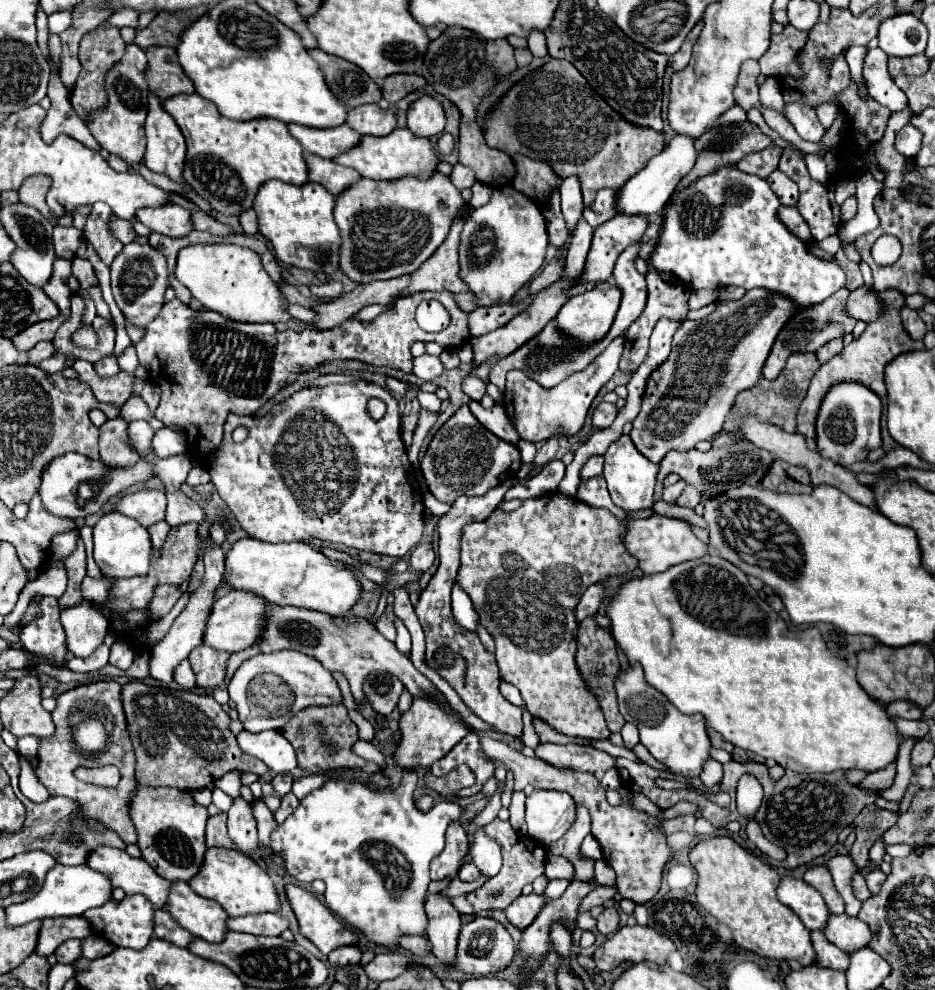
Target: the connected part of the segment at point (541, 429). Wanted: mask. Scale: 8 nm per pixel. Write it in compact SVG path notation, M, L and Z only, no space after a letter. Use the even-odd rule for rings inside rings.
M625 336L615 338L585 370L571 374L567 380L563 380L561 384L557 384L551 390L543 388L541 384L537 384L523 372L515 372L515 370L509 372L507 374L509 384L505 386L503 406L507 410L509 420L513 422L515 430L523 432L525 440L541 440L541 442L547 440L547 436L551 436L551 432L555 432L555 428L563 428L563 432L567 432L567 436L577 434L585 422L585 416L587 416L587 410L589 410L593 398L607 384L607 380L617 372L625 340L627 340Z

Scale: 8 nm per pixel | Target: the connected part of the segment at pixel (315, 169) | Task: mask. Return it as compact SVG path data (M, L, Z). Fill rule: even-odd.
M307 154L305 162L309 168L309 180L325 186L335 196L359 178L359 172L355 172L353 168L335 164L333 160L325 160L321 156Z

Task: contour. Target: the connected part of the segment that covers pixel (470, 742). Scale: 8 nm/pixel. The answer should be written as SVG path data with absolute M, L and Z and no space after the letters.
M467 734L457 746L453 746L453 750L447 756L443 756L439 762L435 762L431 766L431 772L435 776L445 776L445 774L449 774L453 768L461 764L465 764L473 770L475 784L469 786L469 788L463 788L459 792L459 796L473 796L473 794L477 794L483 788L483 784L489 778L493 778L495 766L483 754L479 738L475 734Z

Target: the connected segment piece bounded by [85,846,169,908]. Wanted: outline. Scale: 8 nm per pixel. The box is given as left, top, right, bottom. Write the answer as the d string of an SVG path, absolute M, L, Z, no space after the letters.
M103 846L91 850L85 864L107 876L113 888L123 888L125 894L143 894L157 908L165 906L169 880L157 876L143 858L131 858L125 850Z

